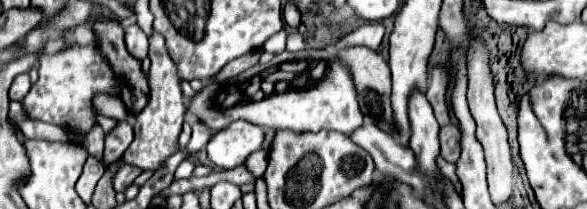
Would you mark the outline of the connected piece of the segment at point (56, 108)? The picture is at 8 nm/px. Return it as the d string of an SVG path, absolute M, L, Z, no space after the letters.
M93 41L85 47L71 45L65 51L43 55L39 65L39 81L31 87L21 103L33 119L41 119L53 125L77 123L83 131L89 131L95 123L95 111L91 107L91 99L95 93L117 95L117 77L113 75L109 63L97 51L97 43Z

